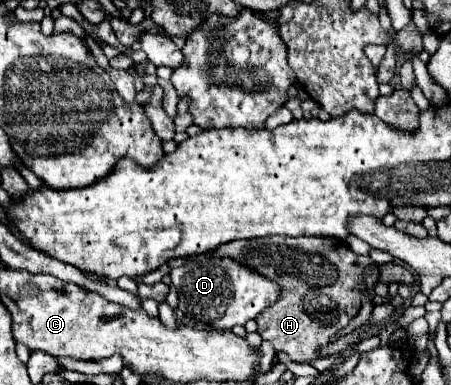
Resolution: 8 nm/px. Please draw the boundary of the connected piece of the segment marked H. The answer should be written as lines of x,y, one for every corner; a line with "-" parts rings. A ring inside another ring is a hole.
267,236
267,238
255,238
255,240
235,240
229,244
223,244
221,248
215,250
221,258
233,258
239,264
245,264
259,274
275,280
281,288
283,294
279,302
275,302
271,308
263,310
257,316
257,326
259,334
263,340
271,342
275,352
285,352
291,356
295,362
309,362
311,358
317,356
317,346
329,344
329,338
345,328
353,316
357,316
361,308
361,290
367,290
363,284
363,270
371,266
369,256
359,256
355,254
345,240
335,240
335,238
319,238
319,236

